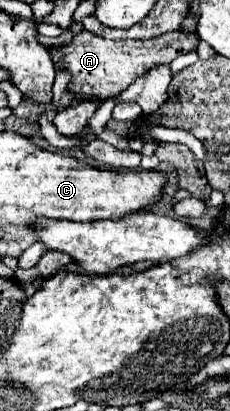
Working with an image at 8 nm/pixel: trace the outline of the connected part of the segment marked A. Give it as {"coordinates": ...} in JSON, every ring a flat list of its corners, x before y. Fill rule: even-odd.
{"coordinates":[[82,31,80,35,74,35,72,41,62,43,60,47,52,47,50,55,56,67,66,69,72,79,68,83,68,91,76,95,78,99,98,99,106,101,112,97,118,97,128,85,132,85,140,75,150,71,152,67,160,63,170,63,176,53,184,55,192,49,196,49,198,37,194,33,166,33,162,37,146,39,146,41,108,41,102,37,94,37,94,33]]}

